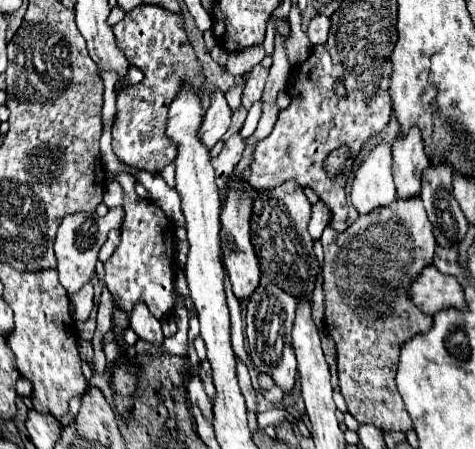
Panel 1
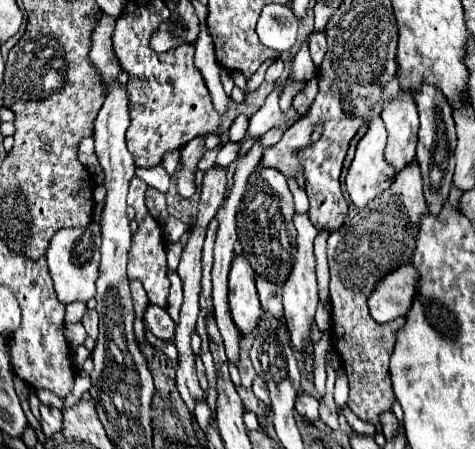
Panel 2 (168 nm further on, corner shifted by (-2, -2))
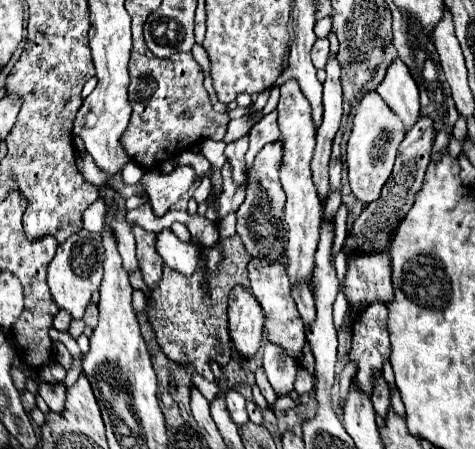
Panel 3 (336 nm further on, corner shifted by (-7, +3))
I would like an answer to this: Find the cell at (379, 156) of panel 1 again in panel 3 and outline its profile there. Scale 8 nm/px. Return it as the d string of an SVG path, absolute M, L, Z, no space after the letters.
M374 90L366 92L364 98L358 102L352 122L352 132L346 142L346 164L348 164L348 180L354 196L370 204L380 196L380 190L384 182L392 174L392 166L396 160L396 150L400 142L404 140L404 124L400 124L400 118L384 104L380 94Z

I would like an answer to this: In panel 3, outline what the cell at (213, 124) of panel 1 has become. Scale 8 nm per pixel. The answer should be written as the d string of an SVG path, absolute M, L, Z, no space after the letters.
M184 166L174 168L174 172L166 176L160 176L158 170L148 170L144 180L140 180L138 184L144 186L152 212L156 216L164 216L170 210L170 206L178 202L188 188L194 186L196 178L196 172L190 166Z

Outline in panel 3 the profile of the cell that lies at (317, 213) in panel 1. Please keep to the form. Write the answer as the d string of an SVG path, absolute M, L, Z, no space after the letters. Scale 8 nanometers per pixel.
M210 170L210 174L208 174L208 176L204 176L204 178L202 178L200 186L196 188L196 192L194 192L196 202L204 202L204 200L208 198L208 194L210 194L210 190L212 190L212 186L210 186L210 176L212 176L212 170Z

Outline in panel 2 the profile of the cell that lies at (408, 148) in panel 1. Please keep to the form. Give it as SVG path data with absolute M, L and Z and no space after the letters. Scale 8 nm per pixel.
M399 93L397 99L389 101L381 113L387 127L389 139L385 149L385 161L399 173L415 159L419 113L411 93Z

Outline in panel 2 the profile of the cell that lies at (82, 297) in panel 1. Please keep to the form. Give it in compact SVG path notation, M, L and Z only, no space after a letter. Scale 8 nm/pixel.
M75 301L75 303L67 305L65 323L67 323L67 325L69 325L69 323L79 323L81 317L85 315L85 311L87 311L87 307L85 307L85 303L81 303L81 301Z

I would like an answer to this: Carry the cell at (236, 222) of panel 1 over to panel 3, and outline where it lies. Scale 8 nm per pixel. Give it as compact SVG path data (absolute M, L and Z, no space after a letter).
M236 286L228 300L228 332L234 350L242 358L252 358L258 352L264 334L262 324L264 314L260 304L248 290Z

